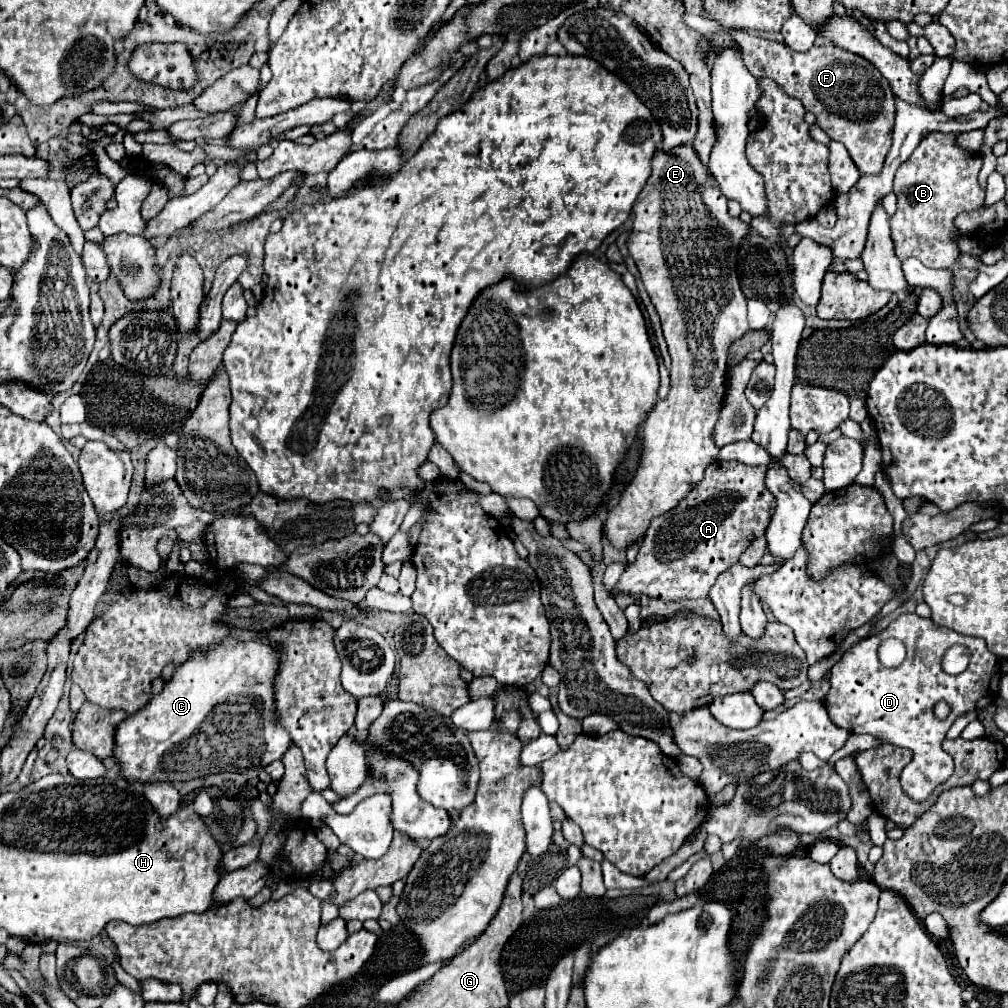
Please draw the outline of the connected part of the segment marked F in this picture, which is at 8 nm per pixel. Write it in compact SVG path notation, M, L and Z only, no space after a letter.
M745 31L732 32L742 46L742 60L756 78L774 80L786 94L798 98L806 110L816 116L820 128L830 140L842 142L862 174L878 174L892 146L894 94L882 74L862 56L850 54L834 44L812 46L808 52L794 52L788 46L752 36Z

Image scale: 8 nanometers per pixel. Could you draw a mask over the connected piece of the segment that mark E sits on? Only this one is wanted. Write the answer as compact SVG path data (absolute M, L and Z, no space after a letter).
M680 144L672 152L654 152L652 174L634 202L634 226L626 246L662 322L664 338L672 356L672 388L668 398L656 402L648 414L642 428L640 466L626 486L618 506L608 510L608 518L602 526L602 532L614 548L628 548L636 540L644 538L650 520L672 510L702 480L706 466L718 460L718 446L714 444L712 434L728 388L728 348L750 330L746 318L746 296L740 290L738 274L730 270L730 264L732 256L736 256L736 246L740 246L750 232L750 224L728 214L728 198L718 190L714 176L700 162L692 144Z

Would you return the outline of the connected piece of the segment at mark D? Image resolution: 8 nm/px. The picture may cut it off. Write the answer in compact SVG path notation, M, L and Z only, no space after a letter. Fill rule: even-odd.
M902 614L886 630L856 642L830 672L830 690L824 696L830 720L848 732L870 734L880 742L910 748L914 760L904 768L900 782L914 800L926 800L936 786L952 776L954 760L942 750L944 734L964 712L990 706L998 698L1000 684L1000 660L986 648L982 638L956 634L918 614ZM886 638L900 638L906 646L906 658L896 670L888 670L878 660L878 646ZM954 644L970 650L968 668L956 676L944 674L940 664L946 650ZM940 700L950 706L950 714L944 720L934 716L934 706Z

